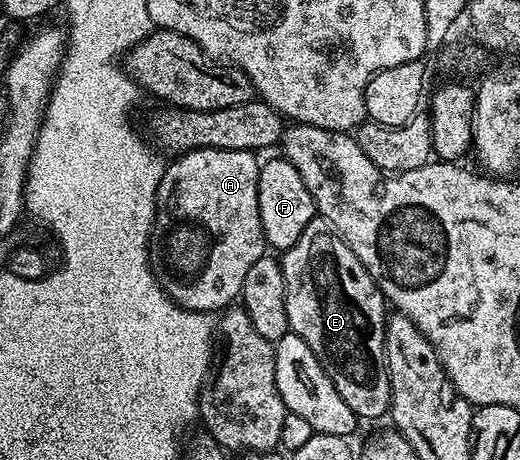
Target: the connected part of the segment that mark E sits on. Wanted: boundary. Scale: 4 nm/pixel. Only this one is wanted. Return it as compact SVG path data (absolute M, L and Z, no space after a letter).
M317 216L301 232L297 244L282 251L283 275L285 276L285 310L291 325L290 333L301 336L309 348L313 348L313 356L319 358L325 368L329 380L341 392L341 400L353 408L356 419L379 418L391 408L391 385L389 384L389 368L387 367L387 319L389 303L379 290L379 285L372 280L369 272L353 256L353 252L345 244L345 240L336 234L330 222Z

